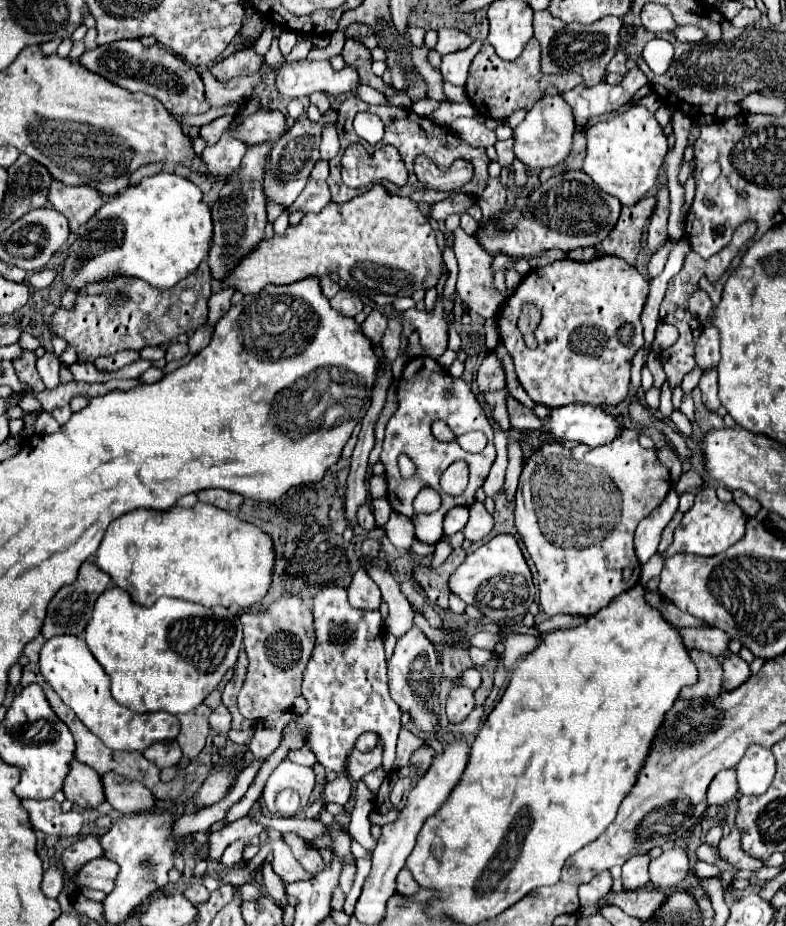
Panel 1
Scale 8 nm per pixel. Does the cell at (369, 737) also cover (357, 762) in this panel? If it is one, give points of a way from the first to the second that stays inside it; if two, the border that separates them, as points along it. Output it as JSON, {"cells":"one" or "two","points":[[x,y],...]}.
{"cells":"two","points":[[355,749],[358,749],[360,752],[363,753],[369,753],[369,751],[372,751],[377,746],[379,740]]}

